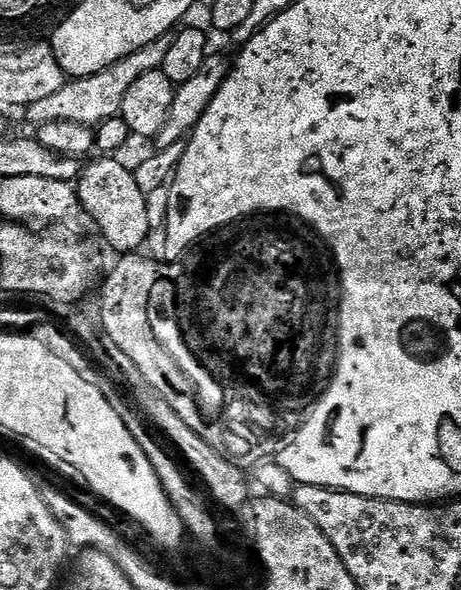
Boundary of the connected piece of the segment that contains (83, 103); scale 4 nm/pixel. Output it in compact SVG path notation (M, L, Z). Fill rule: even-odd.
M174 34L157 37L157 41L149 41L149 45L137 49L137 53L129 53L129 57L121 57L113 65L101 69L101 73L93 73L84 79L71 79L64 82L53 97L45 97L45 101L37 101L26 108L25 115L32 125L41 123L56 123L57 121L77 121L88 125L104 123L106 119L113 119L119 115L121 101L125 101L125 93L145 73L153 73L162 68L166 55L169 54L169 45L173 45Z

